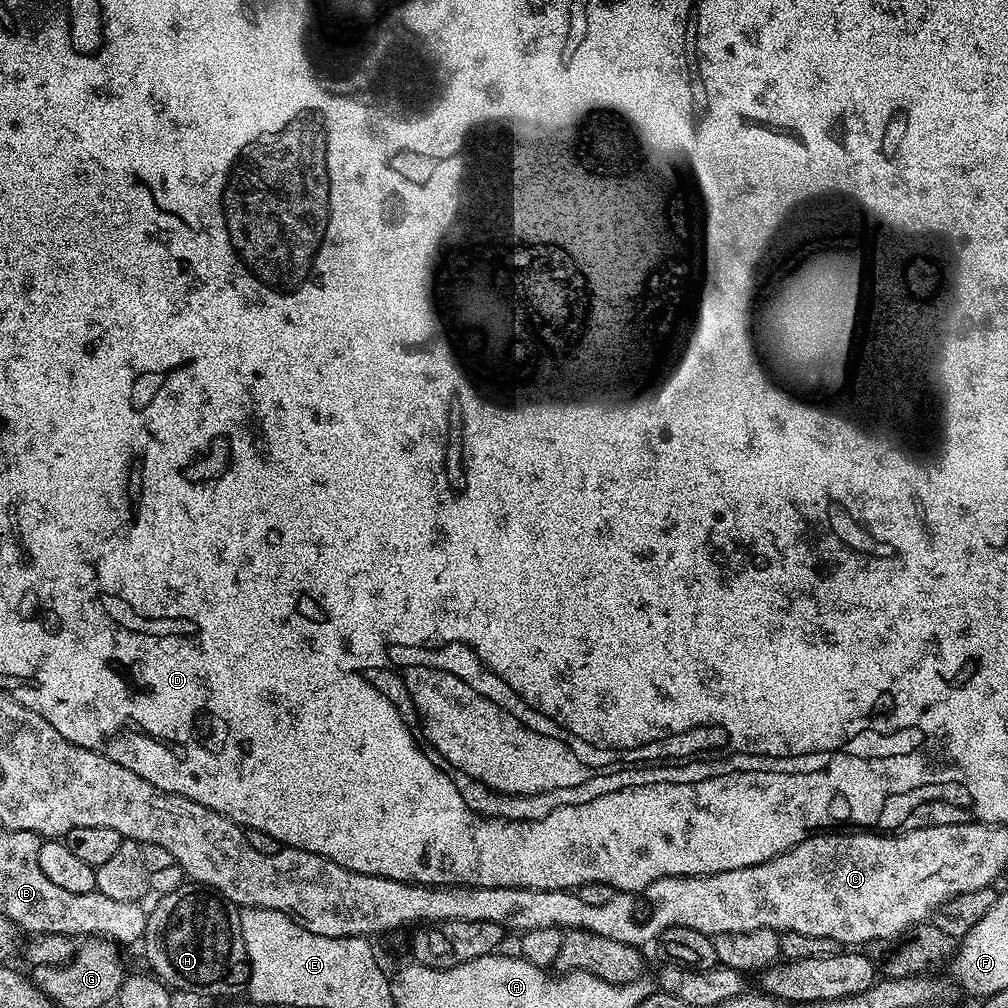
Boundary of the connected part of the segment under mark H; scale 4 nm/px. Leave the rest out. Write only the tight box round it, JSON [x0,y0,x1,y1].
[142,882,250,997]

